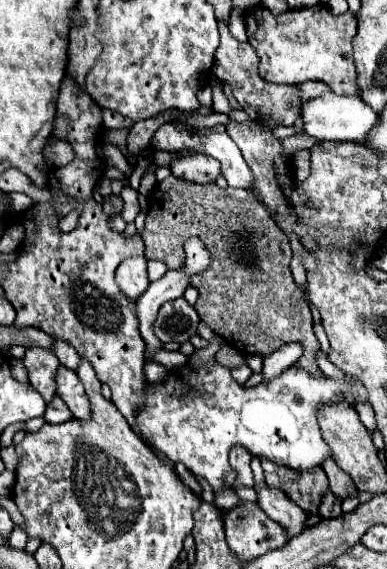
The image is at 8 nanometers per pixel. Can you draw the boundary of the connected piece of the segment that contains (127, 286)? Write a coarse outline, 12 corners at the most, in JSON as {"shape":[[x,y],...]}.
{"shape":[[146,258],[124,260],[116,284],[126,298],[138,300],[150,284]]}

